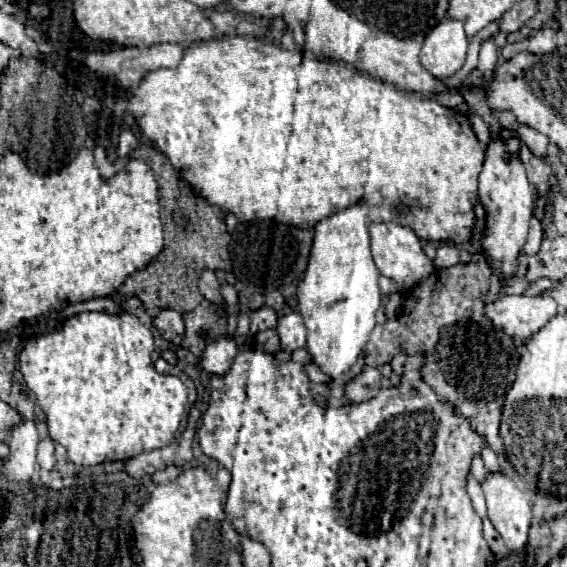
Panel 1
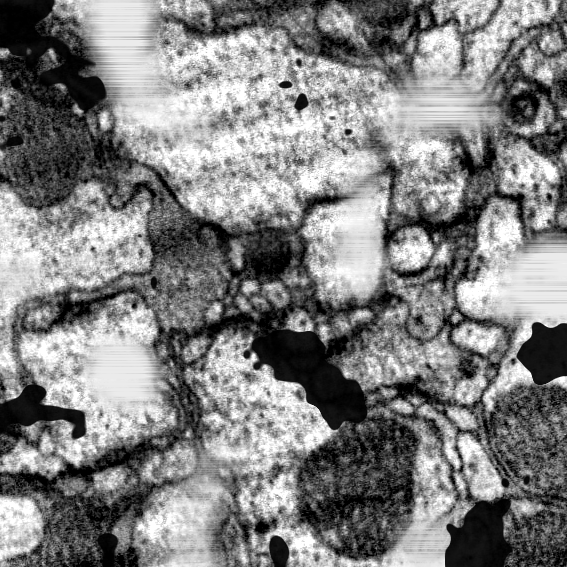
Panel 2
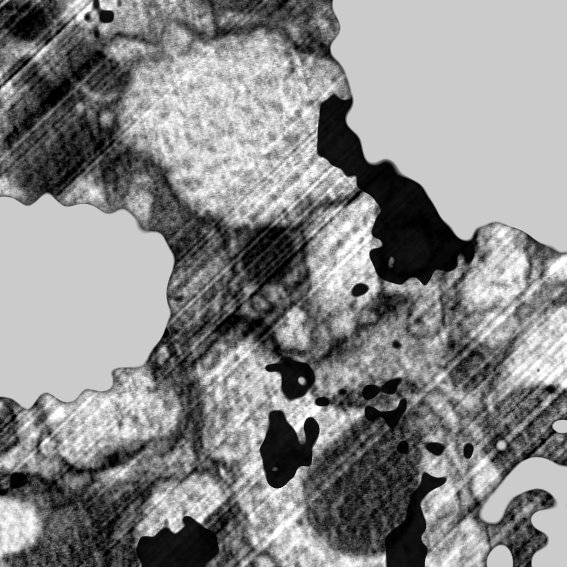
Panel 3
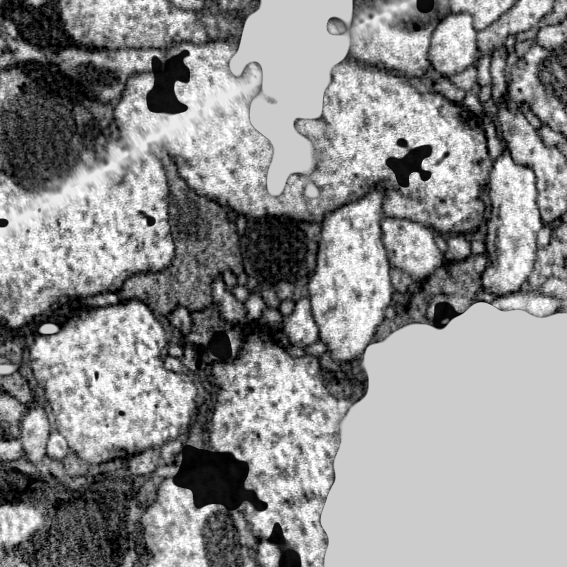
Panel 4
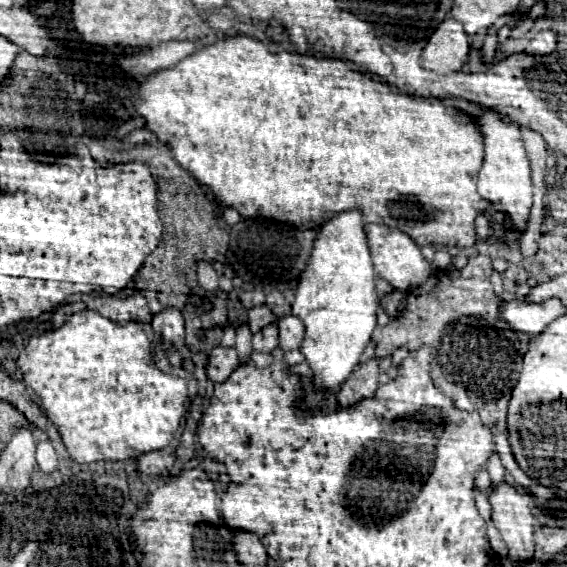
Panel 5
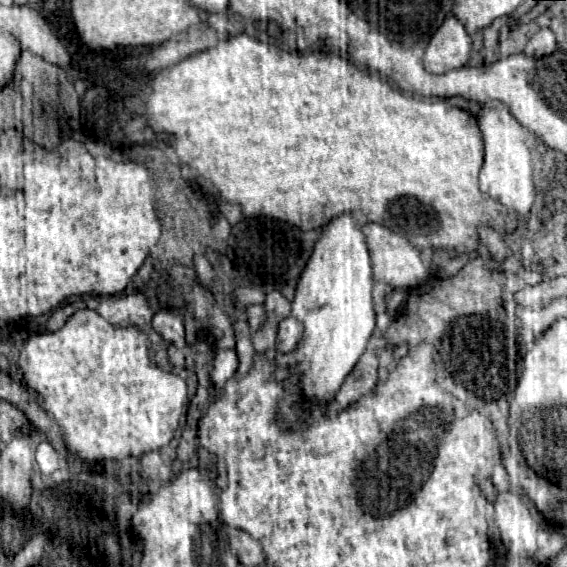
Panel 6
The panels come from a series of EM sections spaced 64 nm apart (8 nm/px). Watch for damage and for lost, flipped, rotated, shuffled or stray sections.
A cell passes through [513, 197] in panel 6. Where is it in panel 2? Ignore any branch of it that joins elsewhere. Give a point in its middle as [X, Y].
[497, 276]

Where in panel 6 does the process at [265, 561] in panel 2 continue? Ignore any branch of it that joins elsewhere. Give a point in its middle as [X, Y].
[244, 547]

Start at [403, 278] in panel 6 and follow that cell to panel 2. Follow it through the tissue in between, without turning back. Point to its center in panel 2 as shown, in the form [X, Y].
[408, 249]

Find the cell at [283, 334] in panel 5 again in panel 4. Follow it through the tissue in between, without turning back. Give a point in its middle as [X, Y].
[301, 328]

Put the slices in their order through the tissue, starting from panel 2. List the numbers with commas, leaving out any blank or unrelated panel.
2, 3, 4, 1, 5, 6

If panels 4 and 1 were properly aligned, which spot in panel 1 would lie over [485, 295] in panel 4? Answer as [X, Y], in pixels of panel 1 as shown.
[475, 300]

